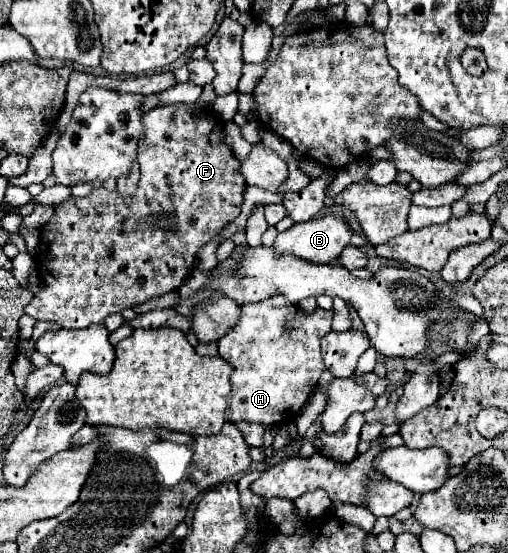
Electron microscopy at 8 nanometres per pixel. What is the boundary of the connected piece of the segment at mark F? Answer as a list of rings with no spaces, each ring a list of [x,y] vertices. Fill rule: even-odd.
[[[195,102],[169,104],[145,112],[141,124],[143,136],[137,152],[141,178],[135,194],[123,196],[117,190],[107,192],[105,188],[95,188],[85,198],[71,196],[55,206],[51,220],[41,228],[41,244],[35,254],[39,292],[25,306],[25,314],[55,322],[61,328],[83,328],[93,322],[103,322],[109,314],[173,292],[195,268],[197,250],[239,216],[245,180],[237,174],[239,160],[225,144],[223,122],[211,110]]]

